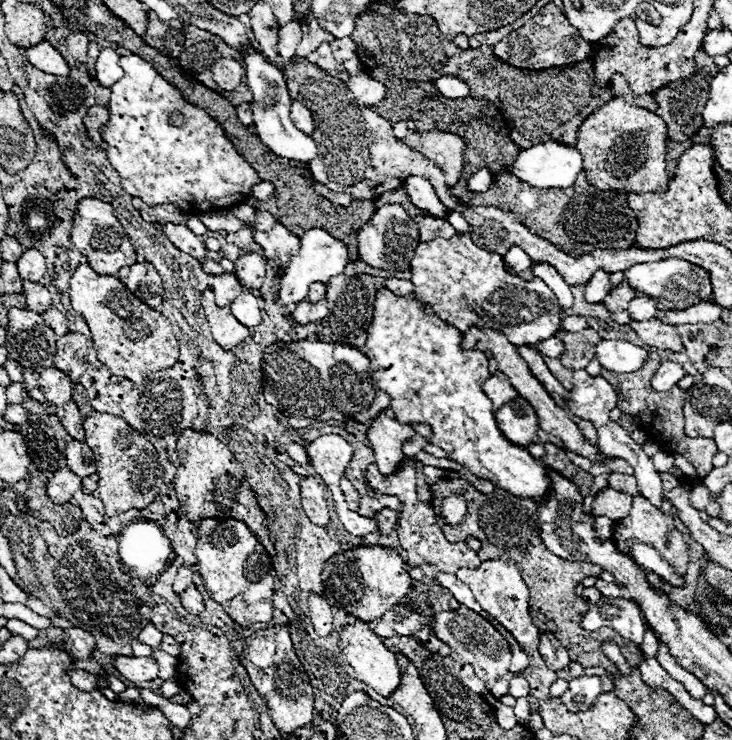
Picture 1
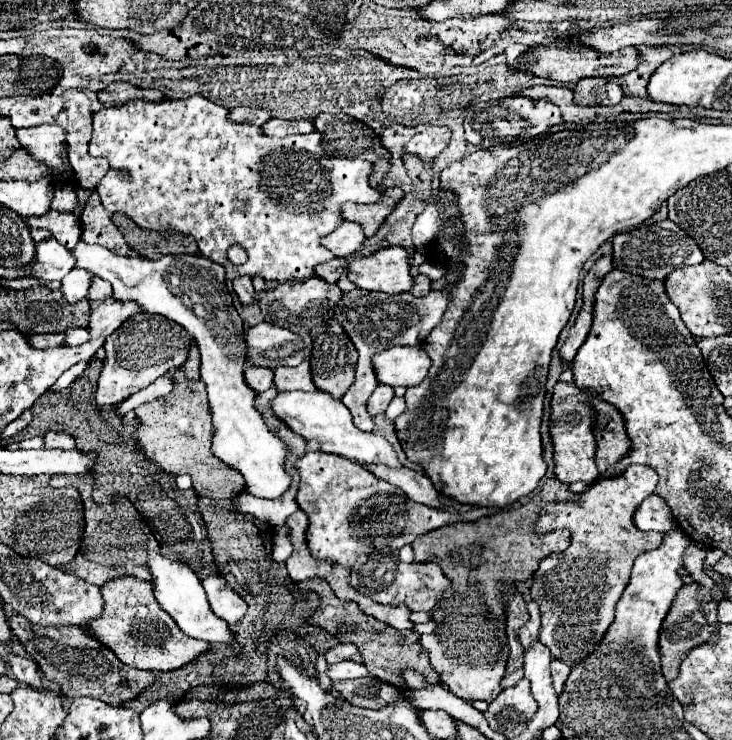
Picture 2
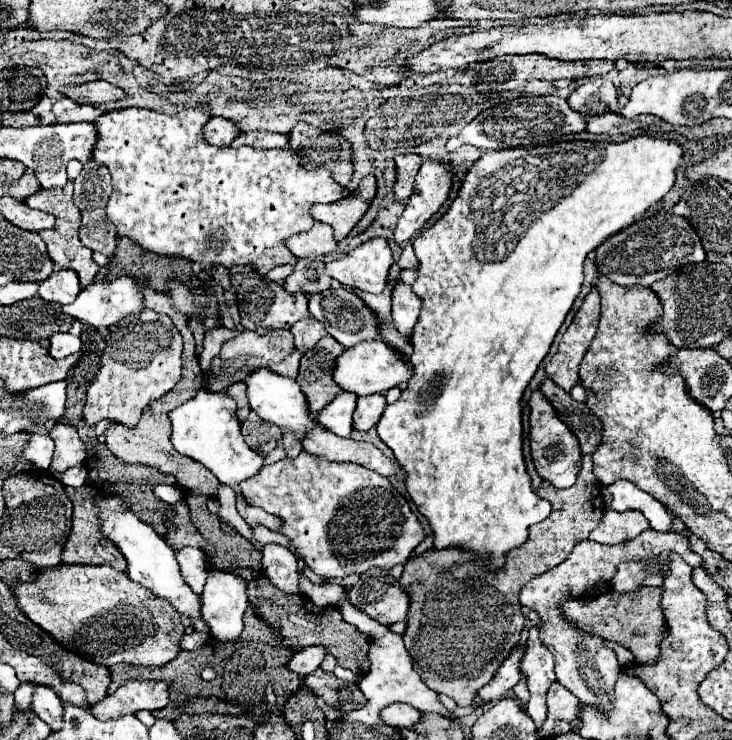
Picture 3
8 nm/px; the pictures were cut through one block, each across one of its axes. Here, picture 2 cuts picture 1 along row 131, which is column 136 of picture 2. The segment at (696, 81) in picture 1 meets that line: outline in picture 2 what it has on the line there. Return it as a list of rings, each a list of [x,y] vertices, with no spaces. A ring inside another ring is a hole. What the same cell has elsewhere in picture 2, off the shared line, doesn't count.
[[[14,614],[8,618],[8,626],[40,666],[44,676],[50,682],[60,684],[62,694],[68,698],[88,696],[98,698],[110,706],[122,706],[154,684],[152,672],[122,664],[110,648],[106,648],[82,628],[38,628],[38,624],[30,624],[28,620],[22,620],[22,616]]]

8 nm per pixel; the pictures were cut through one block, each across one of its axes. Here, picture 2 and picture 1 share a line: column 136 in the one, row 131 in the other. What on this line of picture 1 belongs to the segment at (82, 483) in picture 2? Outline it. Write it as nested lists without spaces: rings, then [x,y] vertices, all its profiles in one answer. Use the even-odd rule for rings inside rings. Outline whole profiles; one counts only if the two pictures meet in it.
[[[372,2],[372,6],[356,18],[352,40],[356,40],[356,54],[366,68],[390,64],[394,76],[400,80],[436,80],[446,74],[462,78],[470,86],[470,96],[486,98],[500,108],[510,136],[520,148],[532,148],[532,144],[544,140],[576,144],[580,124],[612,98],[612,90],[600,88],[590,74],[594,72],[592,56],[584,62],[540,72],[512,68],[504,64],[490,46],[462,50],[442,36],[434,18],[402,14],[386,2]]]

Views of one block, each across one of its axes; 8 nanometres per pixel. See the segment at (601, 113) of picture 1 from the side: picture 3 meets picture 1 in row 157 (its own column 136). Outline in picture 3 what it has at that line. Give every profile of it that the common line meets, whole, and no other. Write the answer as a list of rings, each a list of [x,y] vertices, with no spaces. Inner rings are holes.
[[[60,564],[46,568],[36,582],[18,584],[14,588],[14,596],[24,614],[40,628],[50,632],[62,646],[108,668],[120,662],[134,666],[164,666],[180,654],[180,638],[192,632],[180,622],[178,612],[168,602],[154,596],[148,588],[142,588],[142,584],[130,580],[126,572],[118,572],[110,566]]]

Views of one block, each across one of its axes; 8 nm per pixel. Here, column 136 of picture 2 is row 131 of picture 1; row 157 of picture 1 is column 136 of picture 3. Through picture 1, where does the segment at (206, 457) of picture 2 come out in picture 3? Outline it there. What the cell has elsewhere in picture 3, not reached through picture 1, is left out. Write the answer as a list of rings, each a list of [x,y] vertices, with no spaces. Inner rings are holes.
[[[174,312],[170,316],[174,320],[174,326],[180,330],[182,338],[184,338],[184,352],[182,352],[182,378],[180,382],[170,390],[166,392],[160,400],[152,402],[140,422],[136,424],[136,428],[126,428],[122,424],[114,424],[106,430],[106,446],[110,448],[110,452],[114,456],[118,456],[120,460],[128,462],[128,464],[146,464],[146,466],[152,466],[164,474],[172,474],[176,478],[176,484],[182,486],[184,490],[192,492],[192,494],[204,494],[208,498],[216,498],[218,494],[218,488],[222,486],[220,480],[206,468],[202,468],[202,464],[198,464],[196,460],[190,460],[188,456],[182,456],[174,450],[174,446],[170,444],[170,418],[168,418],[168,412],[172,412],[174,408],[178,408],[180,404],[184,404],[186,400],[194,398],[196,392],[198,392],[198,386],[202,384],[202,370],[198,366],[198,358],[196,358],[196,352],[194,352],[194,338],[192,338],[192,332],[188,328],[188,320],[186,316],[182,316],[180,312]]]

